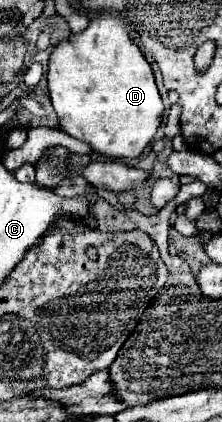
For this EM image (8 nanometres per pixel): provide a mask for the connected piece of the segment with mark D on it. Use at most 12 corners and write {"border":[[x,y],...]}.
{"border":[[116,17],[60,41],[60,129],[136,159],[164,115],[150,63]]}

